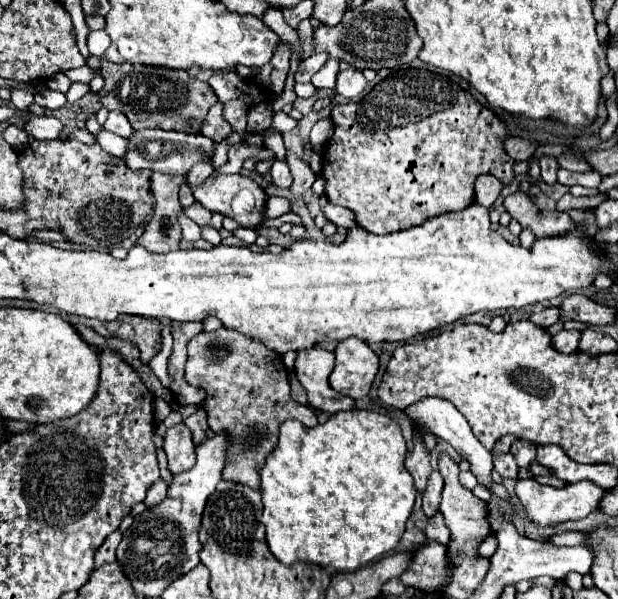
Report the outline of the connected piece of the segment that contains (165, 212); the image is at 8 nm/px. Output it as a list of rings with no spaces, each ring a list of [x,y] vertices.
[[[151,174],[151,192],[155,196],[155,212],[151,222],[145,226],[139,244],[149,252],[171,252],[179,248],[181,228],[177,224],[177,214],[183,210],[179,204],[179,188],[187,182],[187,176],[179,174]]]

